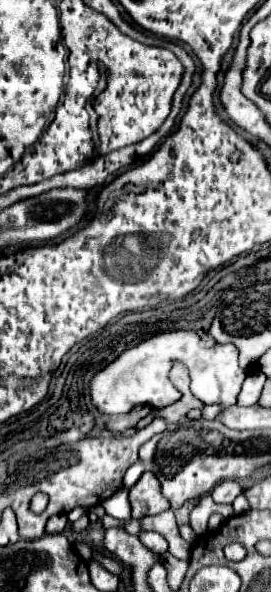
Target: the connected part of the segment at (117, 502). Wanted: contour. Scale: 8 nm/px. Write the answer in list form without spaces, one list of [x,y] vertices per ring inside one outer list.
[[[120,488],[116,494],[112,494],[108,500],[102,502],[106,514],[118,518],[118,520],[124,520],[124,522],[130,522],[132,520],[132,512],[130,512],[130,502],[128,502],[128,490]]]

